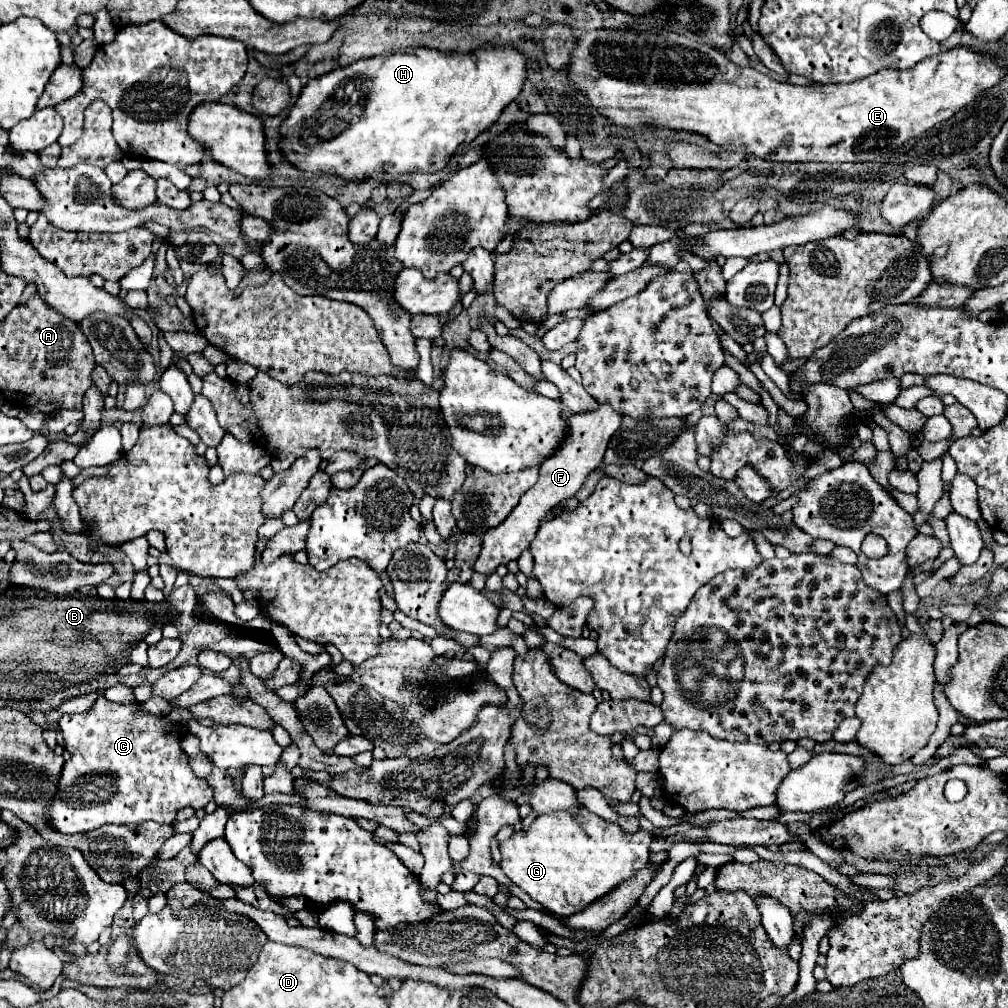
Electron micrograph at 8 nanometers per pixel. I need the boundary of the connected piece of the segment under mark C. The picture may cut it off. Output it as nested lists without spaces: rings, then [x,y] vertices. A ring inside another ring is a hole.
[[[98,698],[84,714],[62,716],[60,730],[66,738],[66,750],[72,758],[62,766],[60,784],[56,796],[46,812],[46,824],[62,834],[84,834],[104,824],[138,824],[154,820],[160,824],[172,824],[178,810],[190,806],[194,810],[204,808],[212,800],[212,788],[204,784],[188,768],[184,752],[180,752],[180,736],[184,734],[178,722],[168,722],[162,716],[138,712],[140,704],[116,704]]]

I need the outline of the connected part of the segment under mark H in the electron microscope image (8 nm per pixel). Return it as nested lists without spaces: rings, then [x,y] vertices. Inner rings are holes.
[[[412,48],[412,52],[366,58],[314,78],[302,88],[296,104],[280,124],[282,140],[278,148],[286,162],[300,170],[330,174],[348,182],[376,178],[382,172],[434,174],[448,166],[460,146],[470,144],[500,118],[504,106],[520,94],[524,80],[524,56],[512,52],[512,48],[484,48],[484,52],[472,56]]]

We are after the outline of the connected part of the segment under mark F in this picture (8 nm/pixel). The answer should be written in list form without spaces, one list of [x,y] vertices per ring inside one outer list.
[[[600,404],[596,412],[574,414],[574,416],[568,418],[568,424],[570,424],[568,440],[560,446],[556,456],[550,456],[540,466],[538,482],[520,498],[518,506],[508,514],[508,518],[502,524],[498,524],[496,528],[486,530],[480,558],[474,564],[474,570],[478,574],[490,576],[492,572],[496,572],[498,566],[508,564],[510,560],[518,560],[520,558],[520,554],[534,540],[536,530],[538,530],[542,518],[554,506],[558,506],[562,500],[572,498],[582,488],[586,476],[600,466],[600,462],[604,458],[604,452],[608,448],[610,436],[616,432],[616,428],[620,428],[620,420],[622,420],[622,416],[618,412],[614,412],[612,406],[608,406],[608,404]]]

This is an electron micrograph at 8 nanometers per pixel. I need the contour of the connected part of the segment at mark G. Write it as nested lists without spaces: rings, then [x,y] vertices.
[[[580,808],[576,816],[568,812],[540,814],[528,830],[514,832],[500,844],[500,868],[532,900],[548,908],[550,914],[568,918],[626,880],[632,880],[648,864],[650,842],[650,832],[624,834],[618,824],[606,822],[586,808]]]

